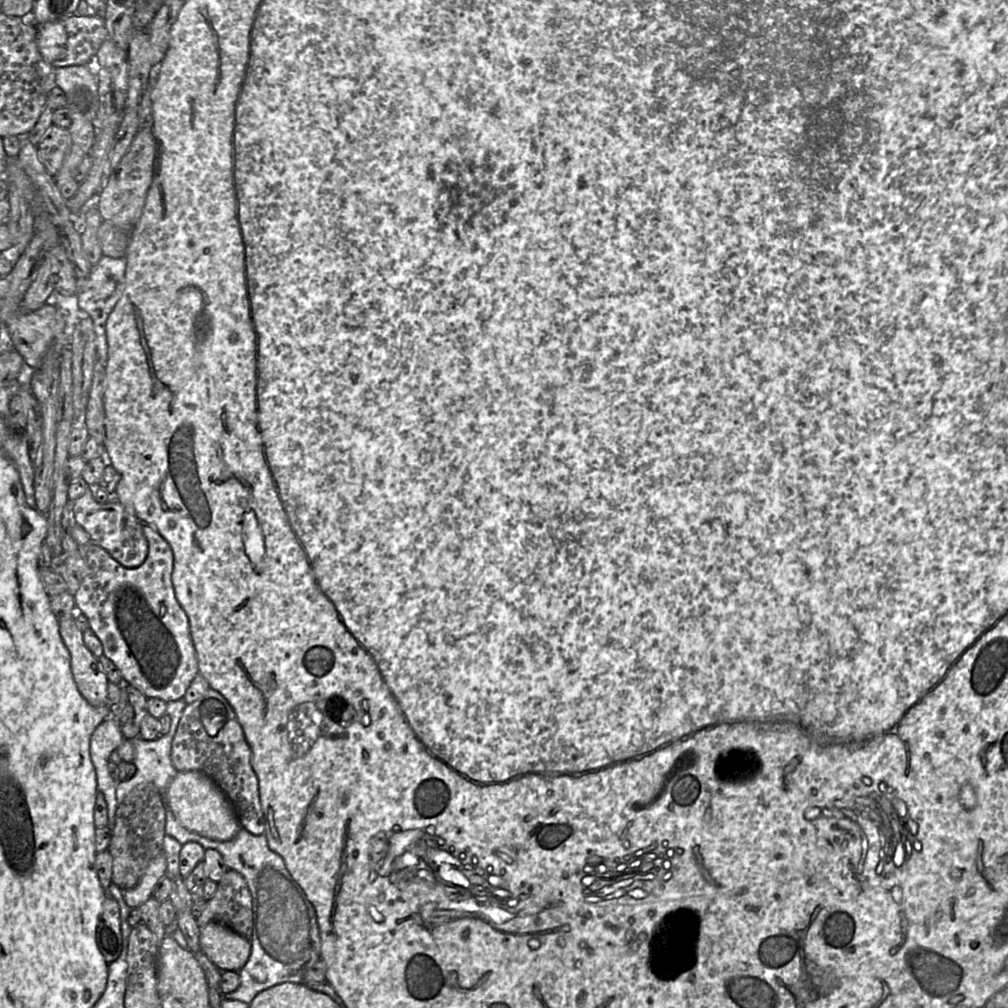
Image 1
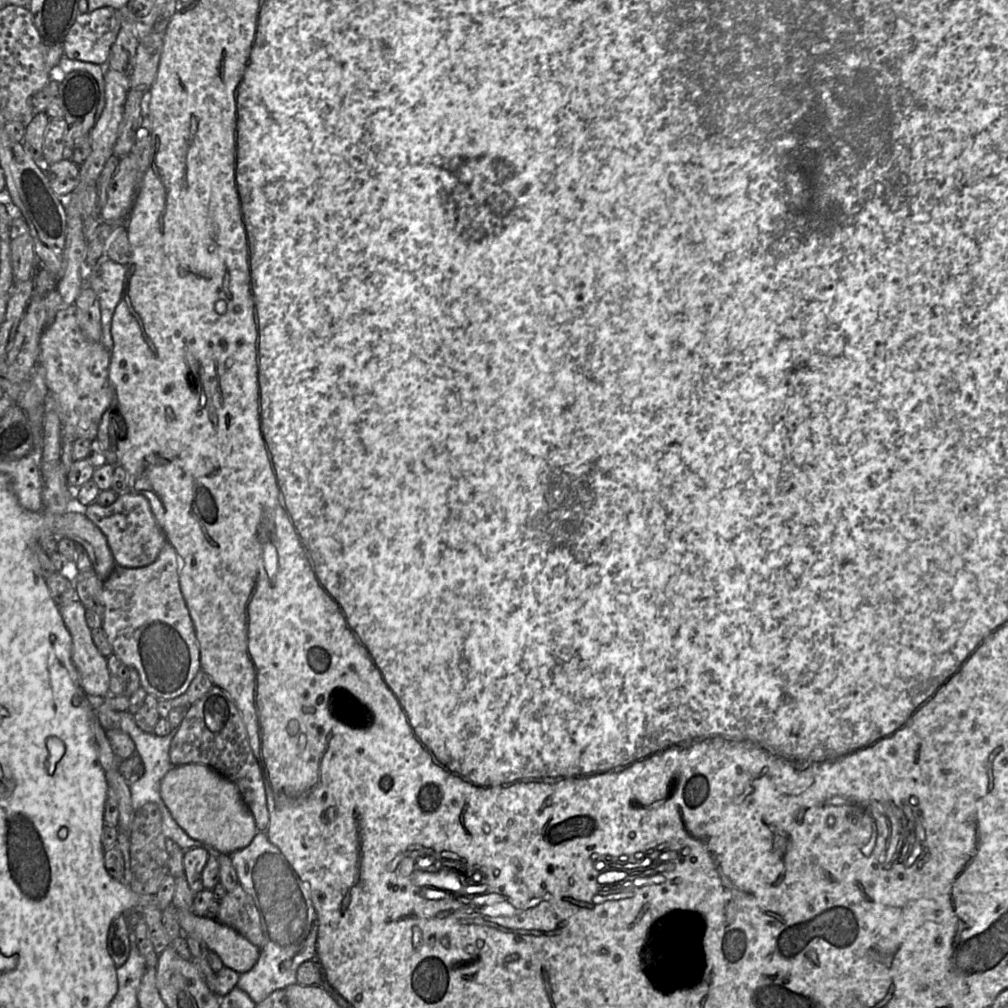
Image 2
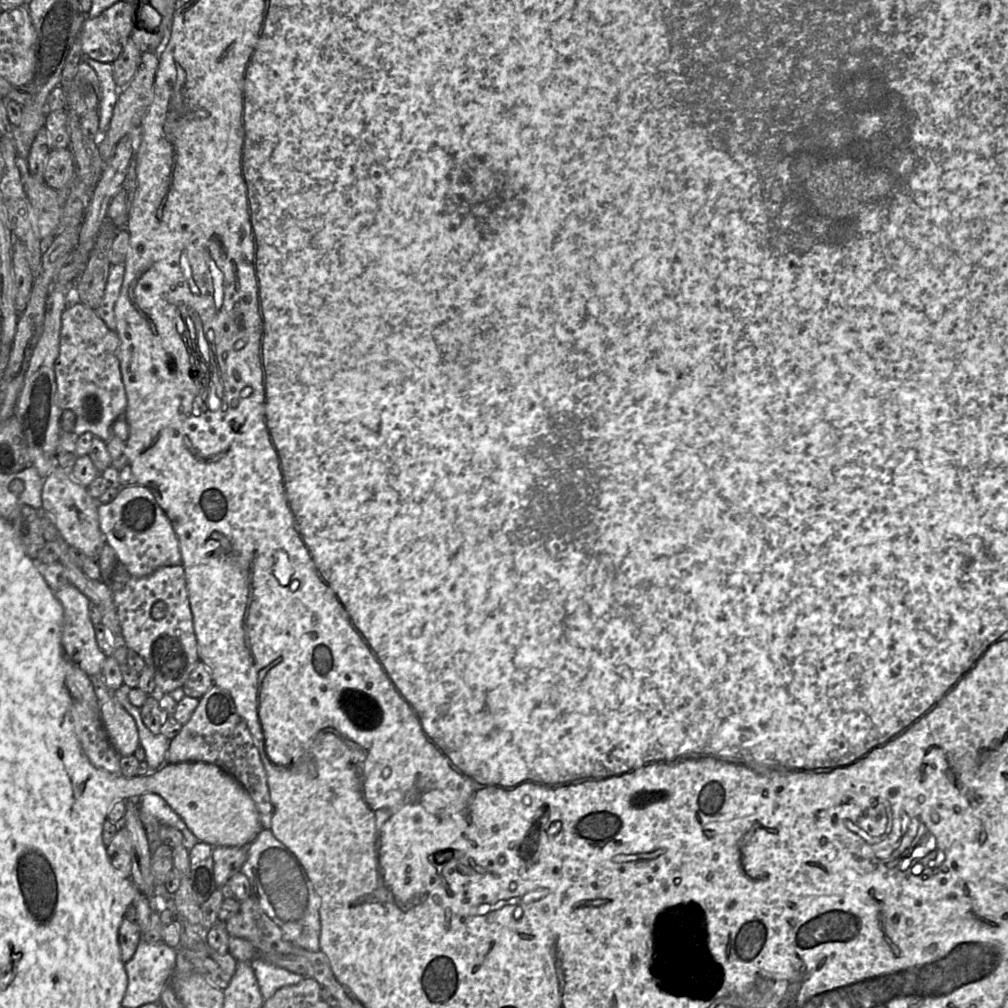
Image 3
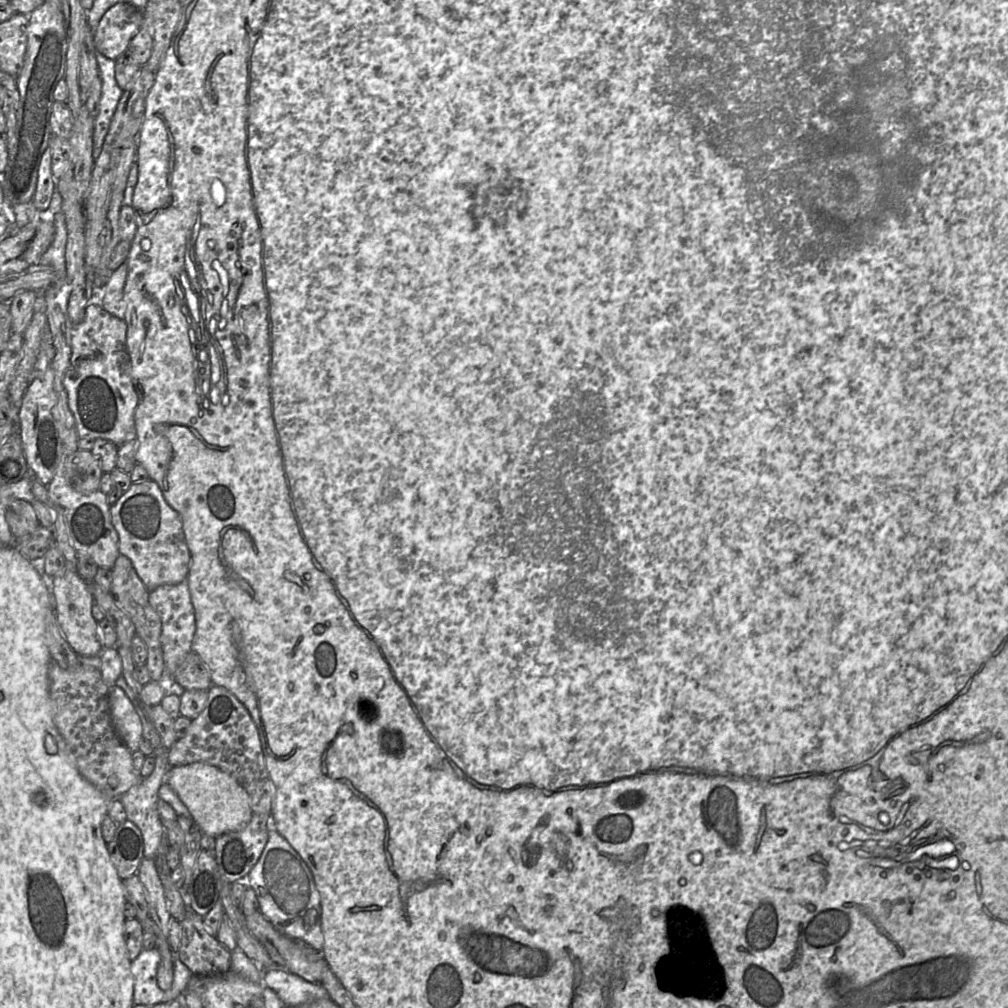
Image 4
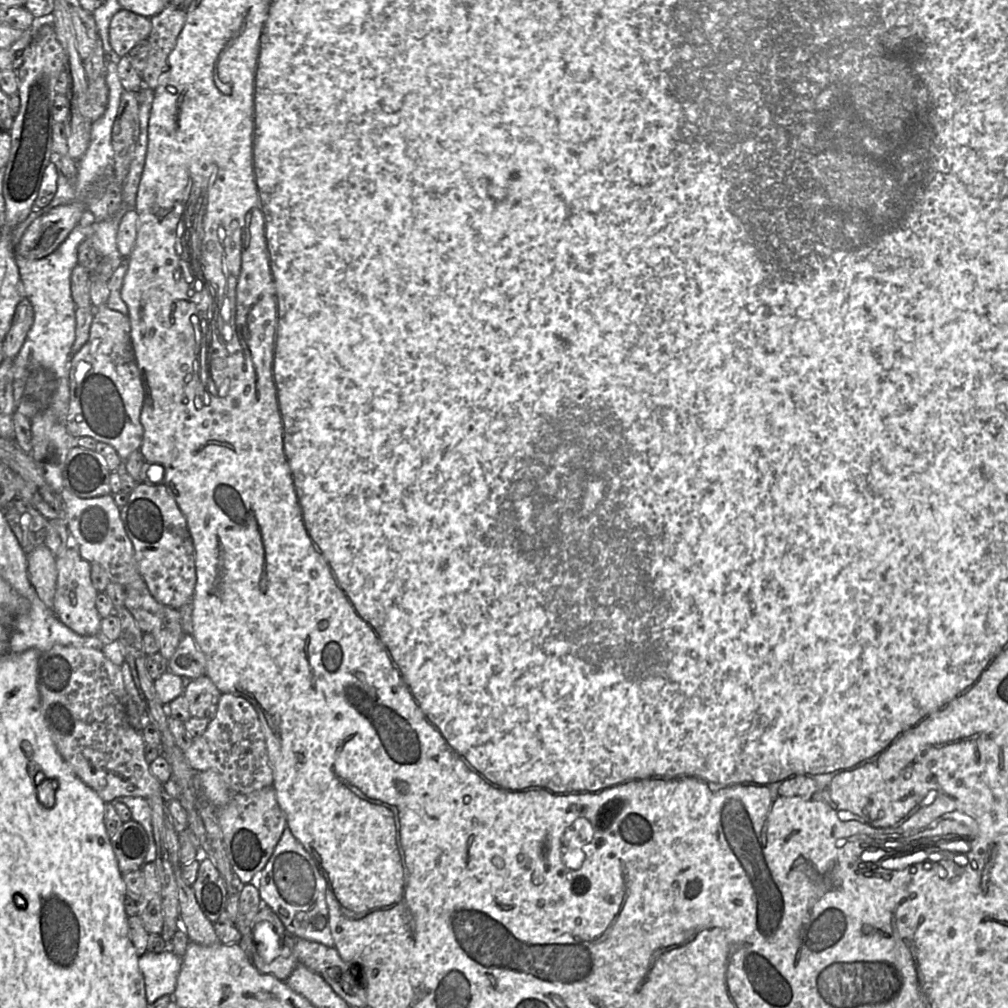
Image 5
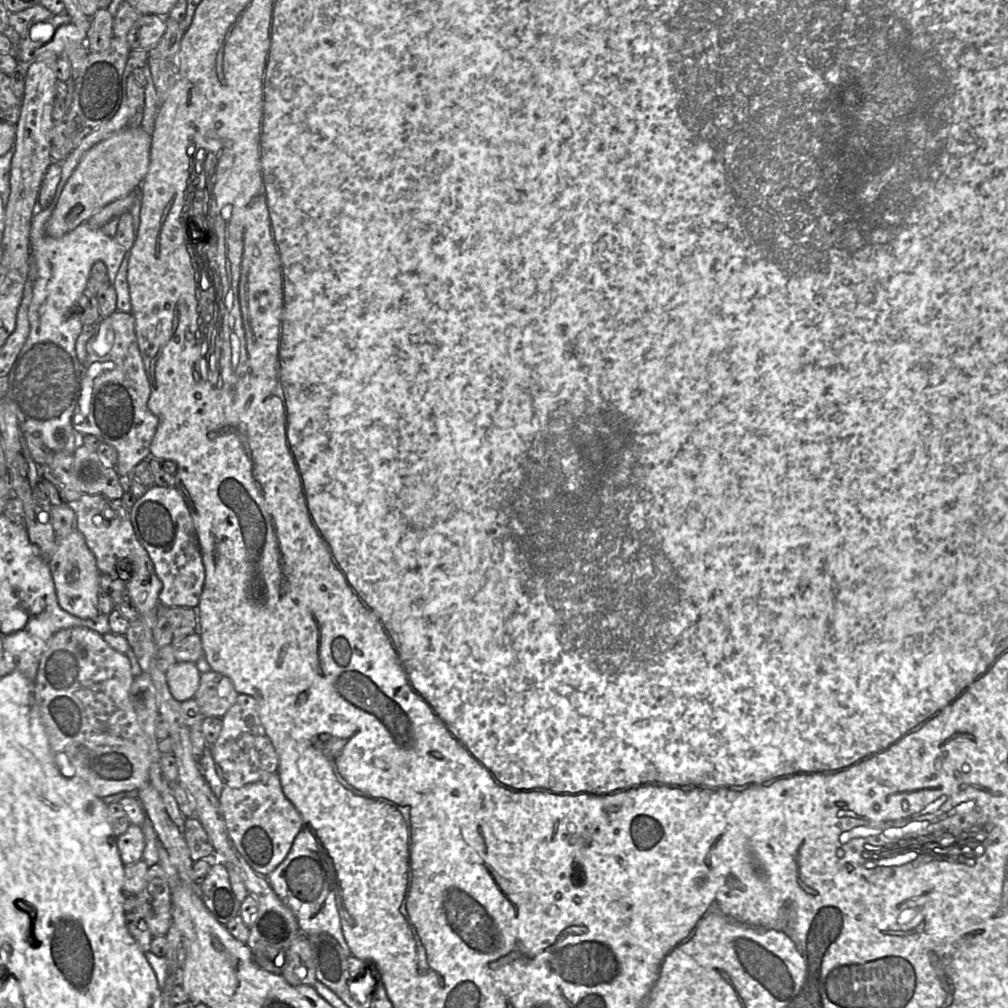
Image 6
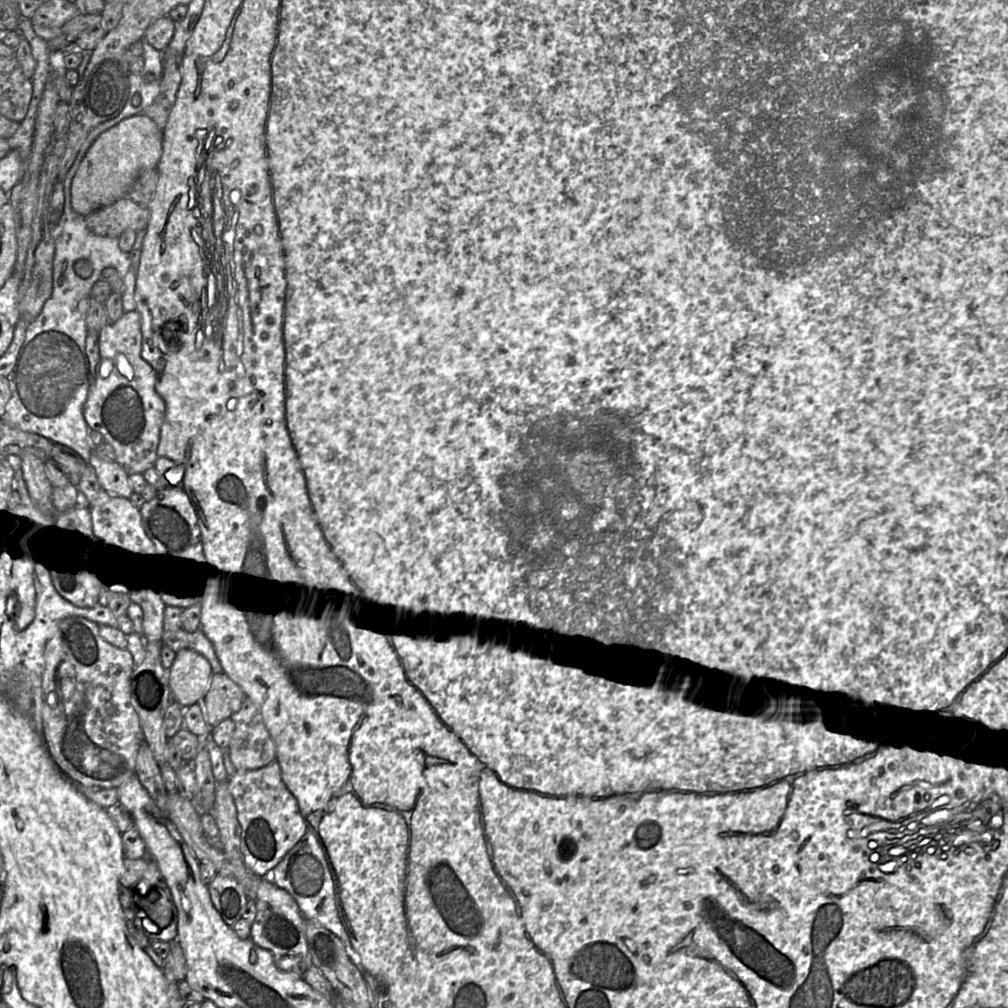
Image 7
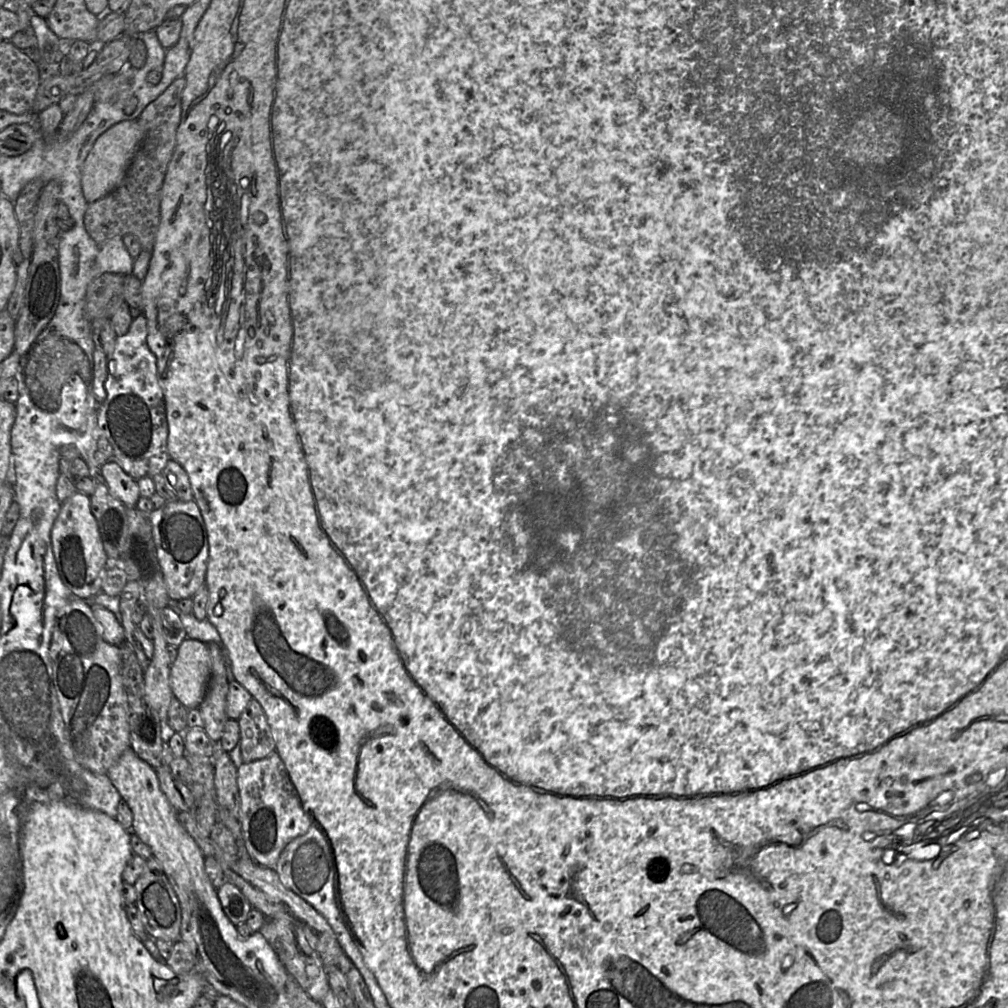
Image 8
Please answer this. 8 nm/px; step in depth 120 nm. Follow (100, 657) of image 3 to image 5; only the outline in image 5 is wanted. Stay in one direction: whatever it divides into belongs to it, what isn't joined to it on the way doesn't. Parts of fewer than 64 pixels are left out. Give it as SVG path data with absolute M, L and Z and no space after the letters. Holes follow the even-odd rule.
M68 547L56 557L57 581L54 596L54 611L59 620L69 629L81 636L100 634L103 619L96 609L98 591L91 580L91 563L84 560L76 547Z

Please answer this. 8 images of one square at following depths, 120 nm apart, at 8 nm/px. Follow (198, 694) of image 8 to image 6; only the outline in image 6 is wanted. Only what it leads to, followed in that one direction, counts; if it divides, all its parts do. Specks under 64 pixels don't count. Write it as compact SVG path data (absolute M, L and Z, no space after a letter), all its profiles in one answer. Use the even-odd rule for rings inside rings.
M175 662L165 673L170 693L177 701L183 702L194 697L201 676L196 663Z

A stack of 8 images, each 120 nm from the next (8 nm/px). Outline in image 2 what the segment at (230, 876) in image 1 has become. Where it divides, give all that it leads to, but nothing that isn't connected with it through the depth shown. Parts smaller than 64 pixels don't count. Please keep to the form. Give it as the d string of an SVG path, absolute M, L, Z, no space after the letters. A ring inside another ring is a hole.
M240 884L219 900L216 920L233 928L260 949L263 947L260 914L253 898Z

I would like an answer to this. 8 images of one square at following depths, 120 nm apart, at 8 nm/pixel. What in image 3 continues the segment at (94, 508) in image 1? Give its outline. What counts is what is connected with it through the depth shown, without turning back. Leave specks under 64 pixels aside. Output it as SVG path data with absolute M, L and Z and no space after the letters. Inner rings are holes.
M135 484L121 487L114 501L99 504L98 516L106 543L113 548L118 561L127 568L132 578L149 576L161 567L183 564L180 542L173 525L155 495L145 485Z

